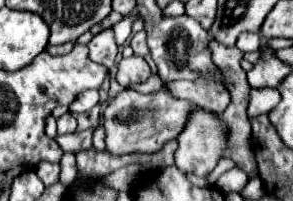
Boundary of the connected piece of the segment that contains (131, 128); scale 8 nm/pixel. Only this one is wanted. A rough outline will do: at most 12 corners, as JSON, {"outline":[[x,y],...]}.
{"outline":[[163,88],[119,92],[103,112],[107,152],[159,152],[193,104]]}

